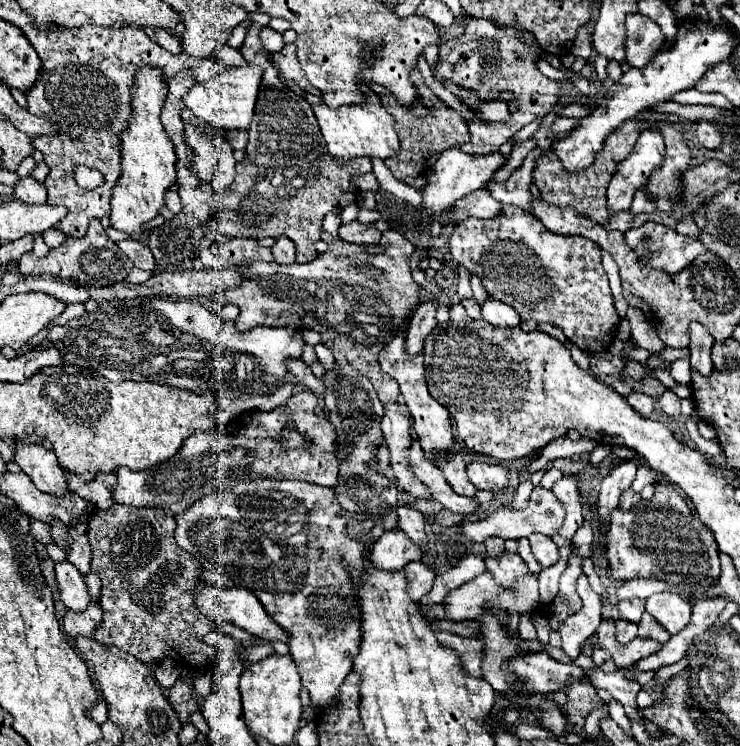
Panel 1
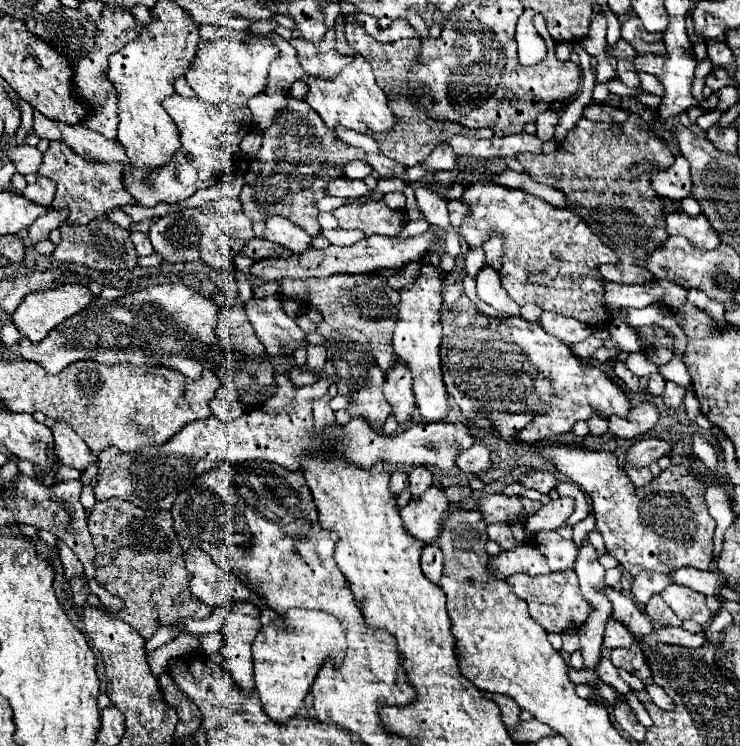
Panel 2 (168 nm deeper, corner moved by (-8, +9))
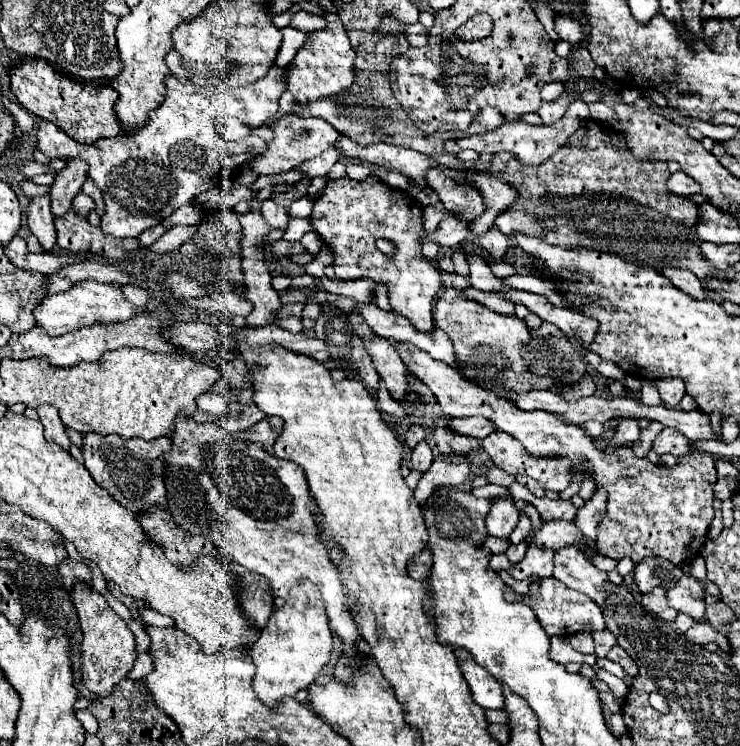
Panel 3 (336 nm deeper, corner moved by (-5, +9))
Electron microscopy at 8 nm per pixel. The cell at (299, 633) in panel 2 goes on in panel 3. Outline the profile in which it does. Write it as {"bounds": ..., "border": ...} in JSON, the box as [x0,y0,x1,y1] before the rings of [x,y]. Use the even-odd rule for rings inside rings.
{"bounds":[248,583,332,707],"border":[[[312,583],[294,587],[286,605],[272,613],[268,627],[260,631],[260,637],[248,653],[256,665],[252,687],[264,705],[278,707],[286,697],[294,697],[300,689],[308,689],[332,655],[332,633],[320,591],[316,591]]]}

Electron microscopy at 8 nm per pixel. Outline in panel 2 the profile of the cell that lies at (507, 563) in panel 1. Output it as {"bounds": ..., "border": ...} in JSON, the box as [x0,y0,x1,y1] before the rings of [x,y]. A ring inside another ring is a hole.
{"bounds":[487,523,521,551],"border":[[[501,523],[501,525],[489,525],[487,527],[487,535],[489,535],[491,541],[499,543],[505,551],[511,551],[511,549],[515,549],[515,547],[521,545],[521,543],[515,541],[515,537],[511,533],[511,527],[505,525],[505,523]]]}

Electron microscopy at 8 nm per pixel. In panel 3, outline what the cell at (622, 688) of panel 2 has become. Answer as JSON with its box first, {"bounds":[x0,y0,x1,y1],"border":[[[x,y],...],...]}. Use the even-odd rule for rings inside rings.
{"bounds":[550,635,596,667],"border":[[[554,635],[550,641],[552,641],[552,643],[550,643],[550,657],[552,657],[554,661],[558,661],[558,663],[568,663],[568,659],[570,659],[570,661],[576,661],[576,663],[588,663],[590,667],[596,665],[596,655],[582,655],[582,653],[578,653],[578,651],[570,649],[568,639]]]}

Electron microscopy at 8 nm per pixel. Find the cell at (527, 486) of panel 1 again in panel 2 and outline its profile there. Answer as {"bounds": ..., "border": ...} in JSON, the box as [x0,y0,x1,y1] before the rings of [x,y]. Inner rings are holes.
{"bounds":[479,495,527,525],"border":[[[485,495],[485,499],[479,501],[479,511],[483,513],[483,519],[487,525],[491,523],[527,523],[527,513],[523,511],[523,505],[517,495]]]}

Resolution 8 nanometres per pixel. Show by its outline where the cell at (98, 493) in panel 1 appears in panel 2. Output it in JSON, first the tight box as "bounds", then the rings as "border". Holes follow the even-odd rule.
{"bounds":[51,421,97,471],"border":[[[55,421],[51,431],[53,431],[53,441],[55,441],[55,453],[59,455],[63,465],[73,467],[77,471],[85,471],[89,463],[97,461],[97,457],[89,451],[89,447],[71,429],[67,421]]]}

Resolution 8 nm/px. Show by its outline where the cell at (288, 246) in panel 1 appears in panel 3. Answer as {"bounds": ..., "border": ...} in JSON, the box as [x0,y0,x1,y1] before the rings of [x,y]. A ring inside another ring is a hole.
{"bounds":[262,199,288,229],"border":[[[270,199],[262,203],[262,217],[264,221],[272,227],[272,229],[284,229],[288,225],[288,211],[284,211],[284,207],[272,203]]]}

